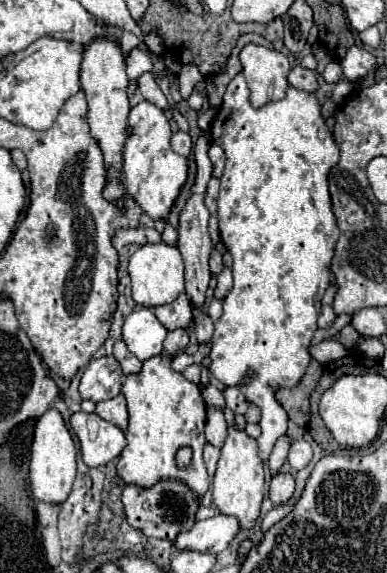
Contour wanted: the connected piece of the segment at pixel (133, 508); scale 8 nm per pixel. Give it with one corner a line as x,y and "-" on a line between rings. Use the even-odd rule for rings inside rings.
160,481
150,489
138,485
126,485
122,491
122,505
128,525
142,531
148,537
174,541
180,531
186,531
194,525
194,513
198,509
196,495
182,481

